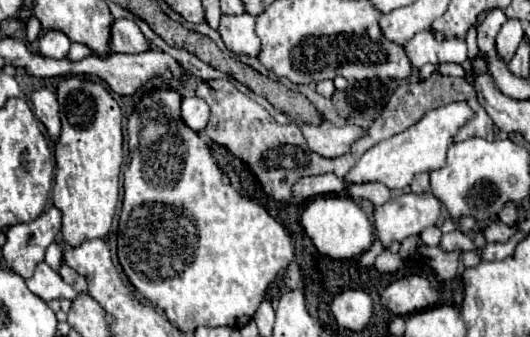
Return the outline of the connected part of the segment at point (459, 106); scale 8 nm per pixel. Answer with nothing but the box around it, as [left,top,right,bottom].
[344,102,472,190]

